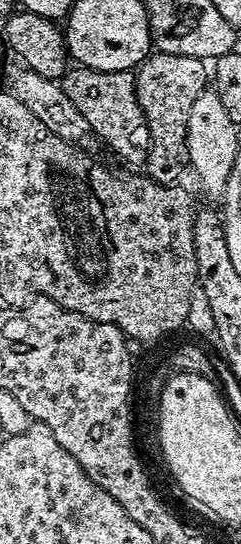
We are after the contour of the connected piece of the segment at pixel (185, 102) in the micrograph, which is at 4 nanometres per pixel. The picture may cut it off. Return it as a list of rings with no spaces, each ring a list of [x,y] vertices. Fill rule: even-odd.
[[[152,52],[137,68],[135,74],[135,95],[141,104],[141,112],[147,117],[149,132],[151,133],[151,150],[147,154],[145,163],[146,177],[154,182],[160,182],[166,186],[178,183],[183,169],[188,169],[187,160],[187,121],[189,120],[189,108],[193,108],[193,100],[201,96],[203,90],[209,86],[209,70],[205,67],[204,59],[193,56],[177,56],[176,54],[160,54]]]

